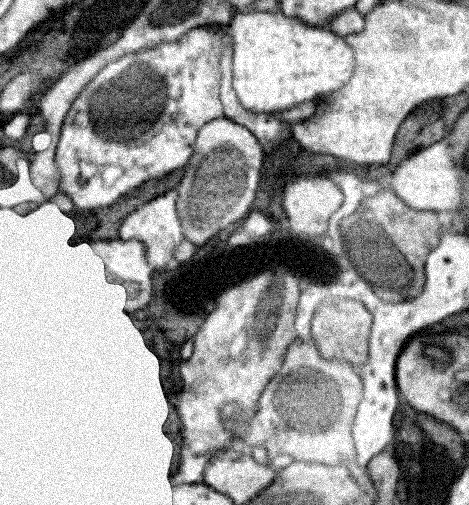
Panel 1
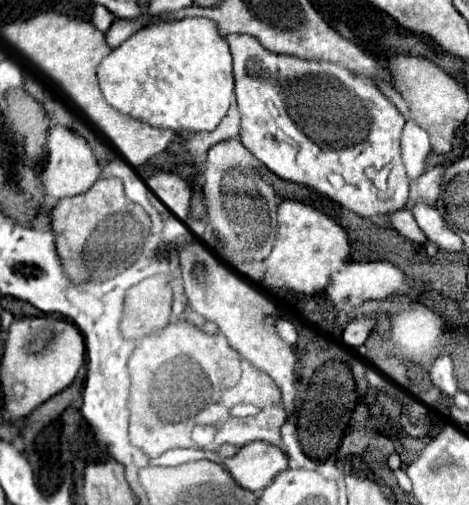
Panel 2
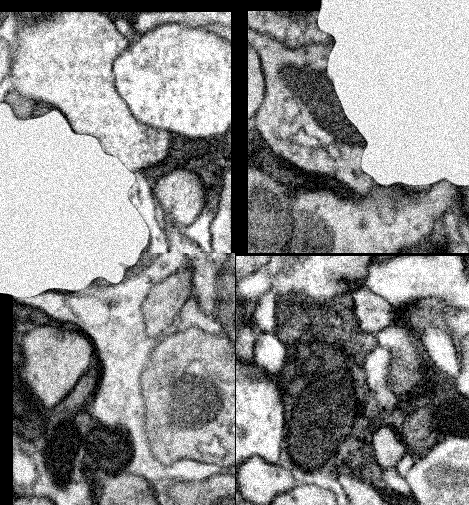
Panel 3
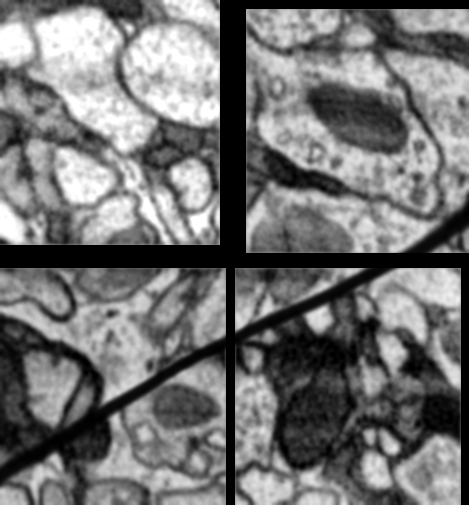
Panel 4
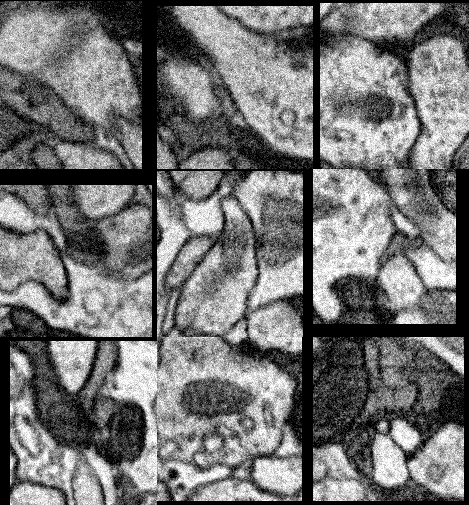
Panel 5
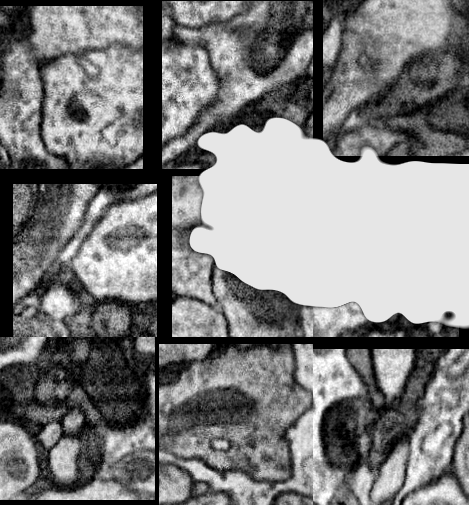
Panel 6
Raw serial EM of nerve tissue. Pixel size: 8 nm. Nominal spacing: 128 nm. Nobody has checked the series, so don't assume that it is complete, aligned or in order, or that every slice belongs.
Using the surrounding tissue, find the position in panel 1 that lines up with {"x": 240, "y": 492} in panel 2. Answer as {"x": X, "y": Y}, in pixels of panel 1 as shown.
{"x": 237, "y": 503}

